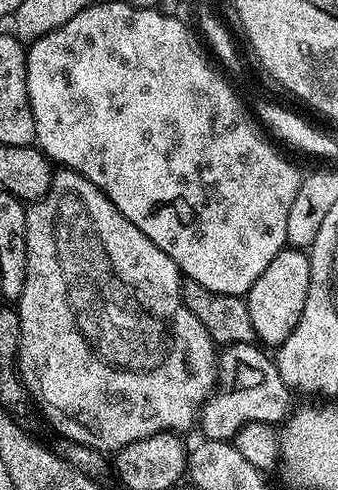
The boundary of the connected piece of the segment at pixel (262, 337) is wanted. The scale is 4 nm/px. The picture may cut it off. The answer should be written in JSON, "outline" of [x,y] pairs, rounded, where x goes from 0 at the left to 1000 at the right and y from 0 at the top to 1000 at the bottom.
{"outline":[[[834,508],[822,522],[811,522],[811,531],[799,531],[787,555],[775,555],[775,563],[763,563],[763,571],[751,571],[751,580],[734,590],[728,614],[740,661],[751,665],[760,692],[784,708],[828,708],[858,686],[858,678],[870,678],[893,645],[893,629],[905,629],[905,604],[917,596],[920,545],[920,524],[896,508]]]}

